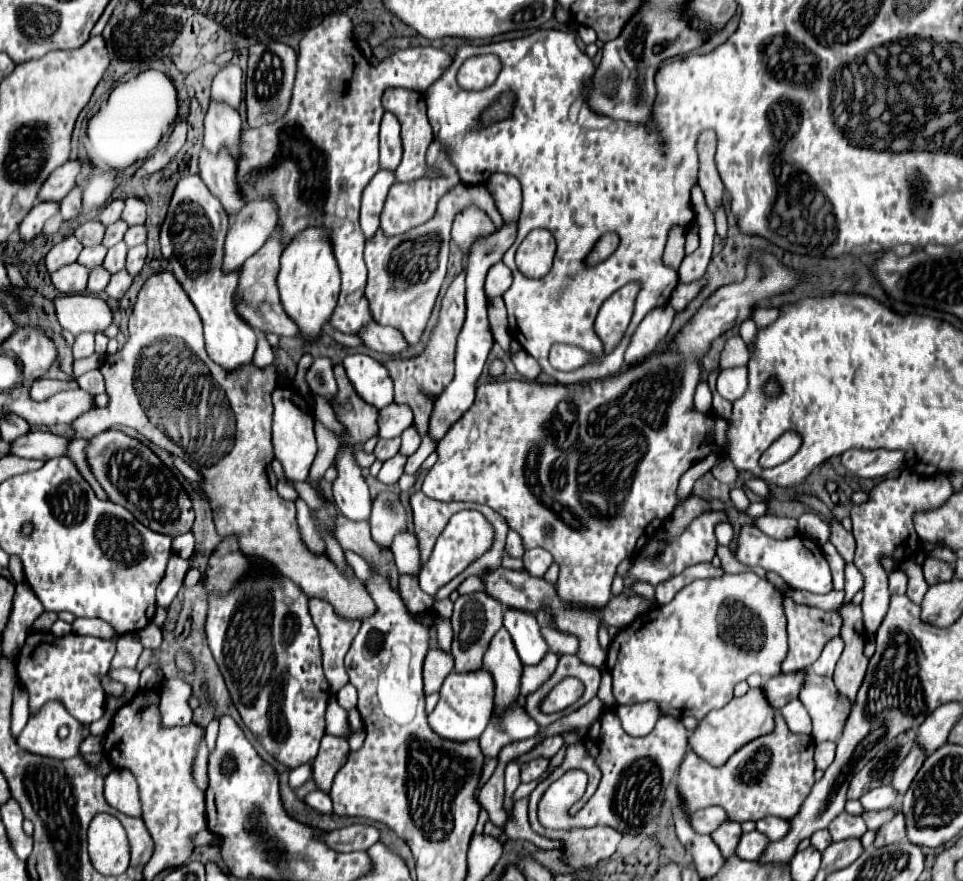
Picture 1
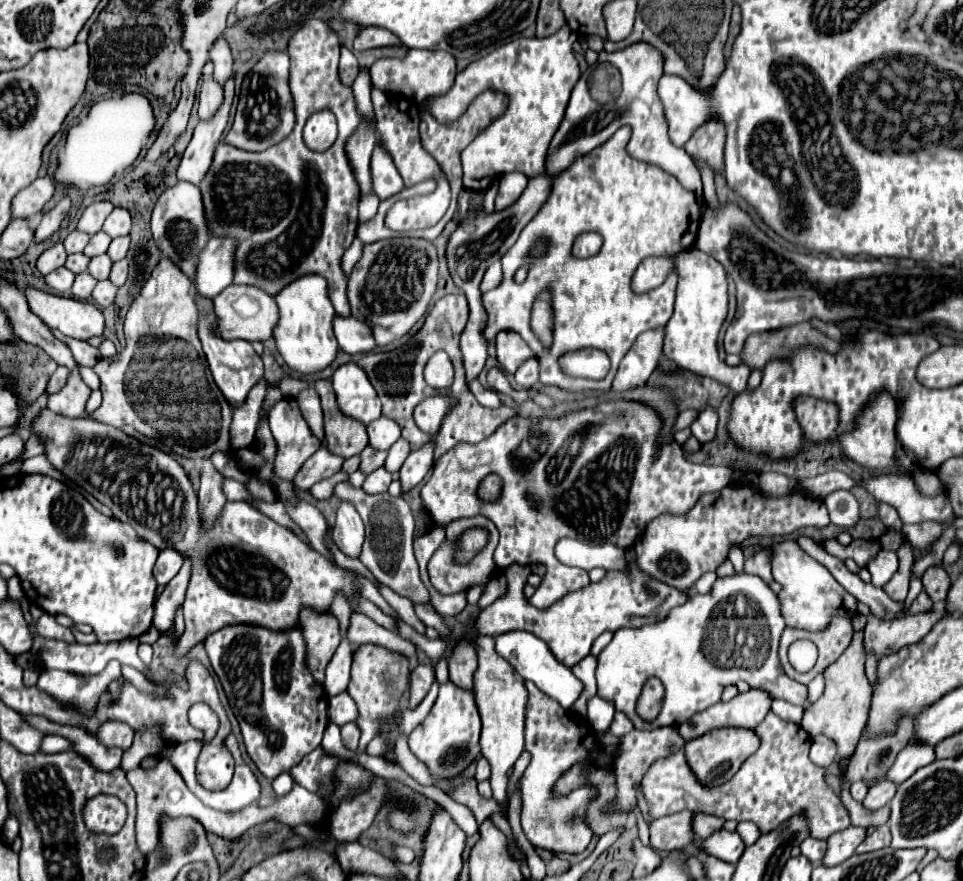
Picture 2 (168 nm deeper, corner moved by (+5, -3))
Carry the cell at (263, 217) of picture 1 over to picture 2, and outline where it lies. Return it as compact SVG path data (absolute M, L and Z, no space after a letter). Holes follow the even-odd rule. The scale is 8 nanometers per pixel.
M222 235L212 237L208 247L200 253L196 267L196 289L204 297L216 297L224 287L234 281L234 255L238 241Z

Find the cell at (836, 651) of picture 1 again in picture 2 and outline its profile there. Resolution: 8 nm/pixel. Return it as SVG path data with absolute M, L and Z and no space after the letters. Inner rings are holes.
M818 673L818 675L808 683L808 693L810 693L810 701L812 701L812 703L824 693L824 673Z

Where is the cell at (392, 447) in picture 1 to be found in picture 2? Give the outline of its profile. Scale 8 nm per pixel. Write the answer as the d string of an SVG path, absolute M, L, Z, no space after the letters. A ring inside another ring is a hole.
M370 445L360 453L360 457L362 457L362 461L360 461L360 471L364 473L364 475L370 475L372 471L376 471L378 467L382 467L384 465L384 461L386 461L386 451L376 451L376 449L372 449Z

